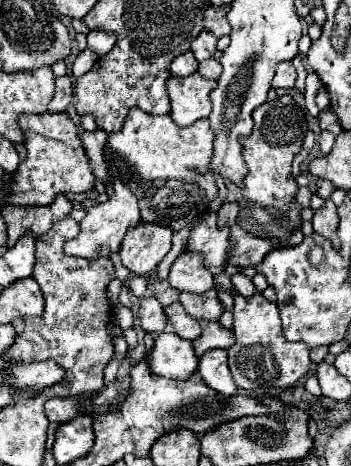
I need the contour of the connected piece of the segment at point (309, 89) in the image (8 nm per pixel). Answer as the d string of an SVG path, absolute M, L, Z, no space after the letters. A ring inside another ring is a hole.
M314 72L308 73L305 82L305 107L306 110L314 117L319 115L320 110L316 107L315 98L323 86L320 78Z

